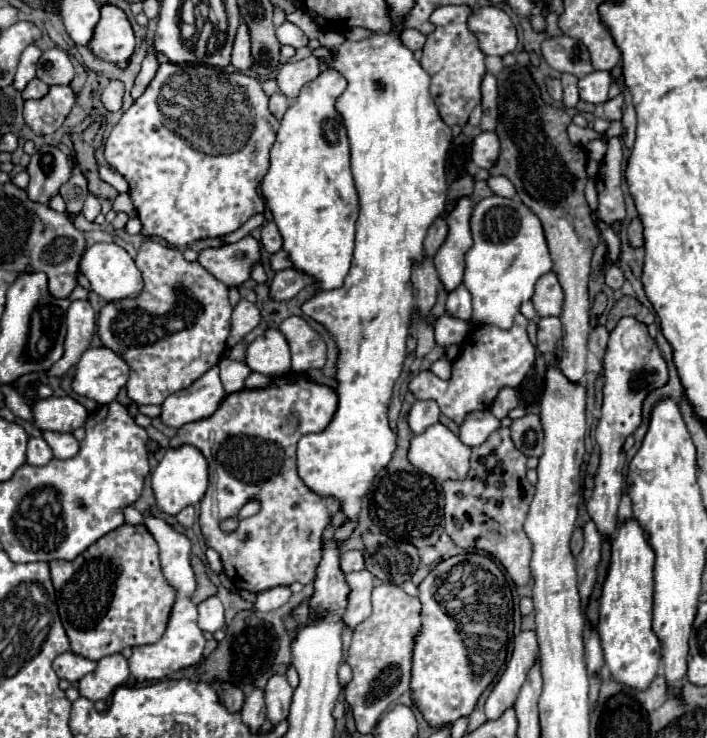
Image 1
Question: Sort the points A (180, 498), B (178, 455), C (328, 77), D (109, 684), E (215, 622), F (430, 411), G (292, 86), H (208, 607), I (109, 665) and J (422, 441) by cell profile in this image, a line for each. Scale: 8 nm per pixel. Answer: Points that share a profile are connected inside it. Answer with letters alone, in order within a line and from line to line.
A B
C
D I
E H
F
G
J

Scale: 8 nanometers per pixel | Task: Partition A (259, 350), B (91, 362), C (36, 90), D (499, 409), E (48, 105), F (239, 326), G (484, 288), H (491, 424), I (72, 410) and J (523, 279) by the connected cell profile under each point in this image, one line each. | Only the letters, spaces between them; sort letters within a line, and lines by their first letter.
A
B
C
D
E
F
G J
H
I

